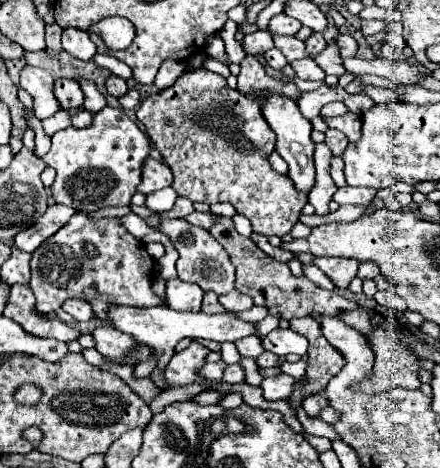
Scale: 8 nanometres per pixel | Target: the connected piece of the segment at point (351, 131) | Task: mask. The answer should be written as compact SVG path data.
M346 113L346 115L342 115L342 117L326 119L326 125L328 125L328 127L336 127L336 129L340 129L342 133L346 133L348 141L352 141L352 143L360 139L360 127L362 127L362 123L360 123L360 117L354 115L354 113Z

